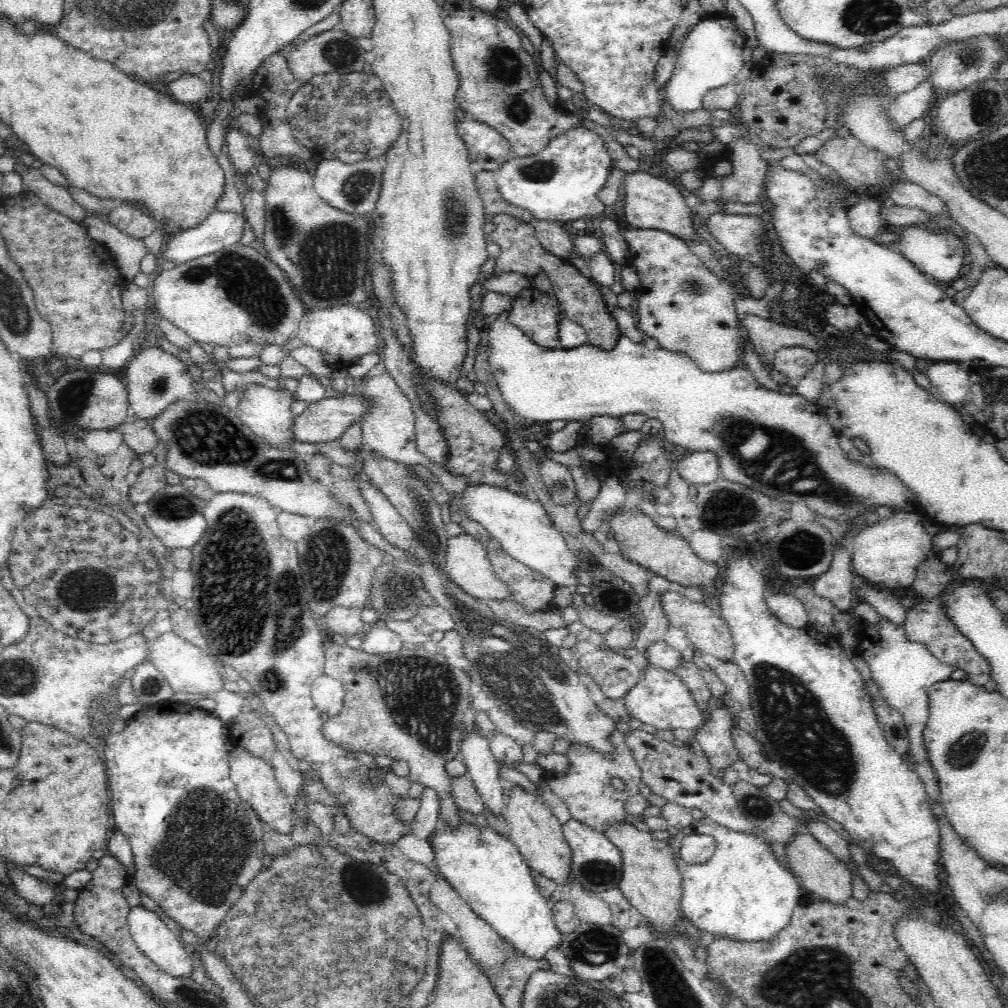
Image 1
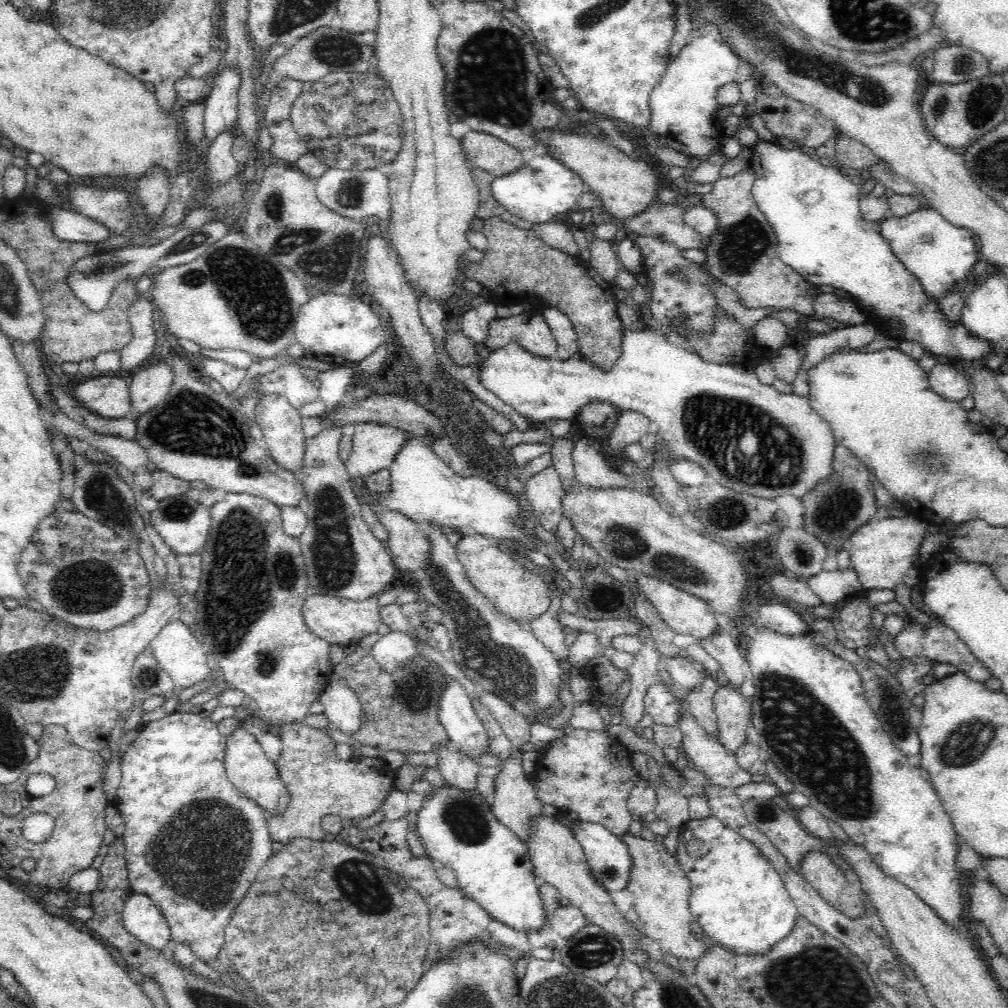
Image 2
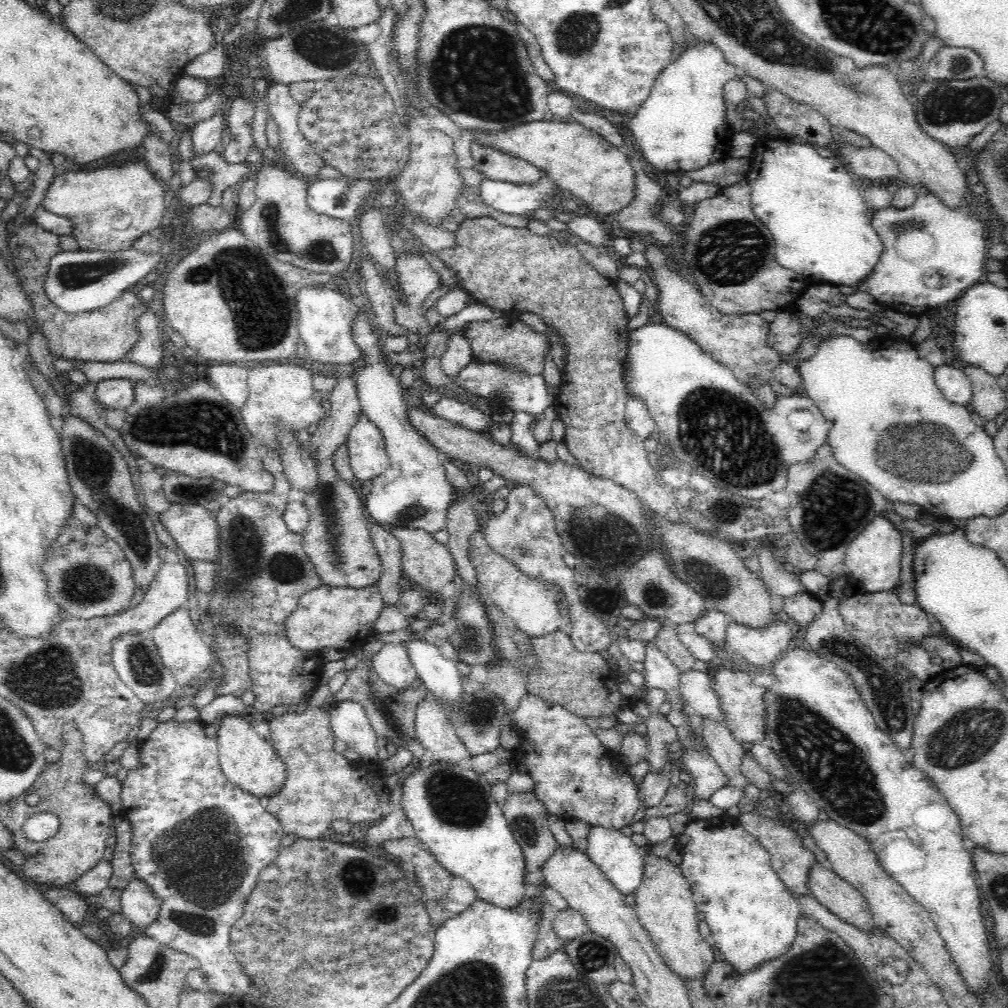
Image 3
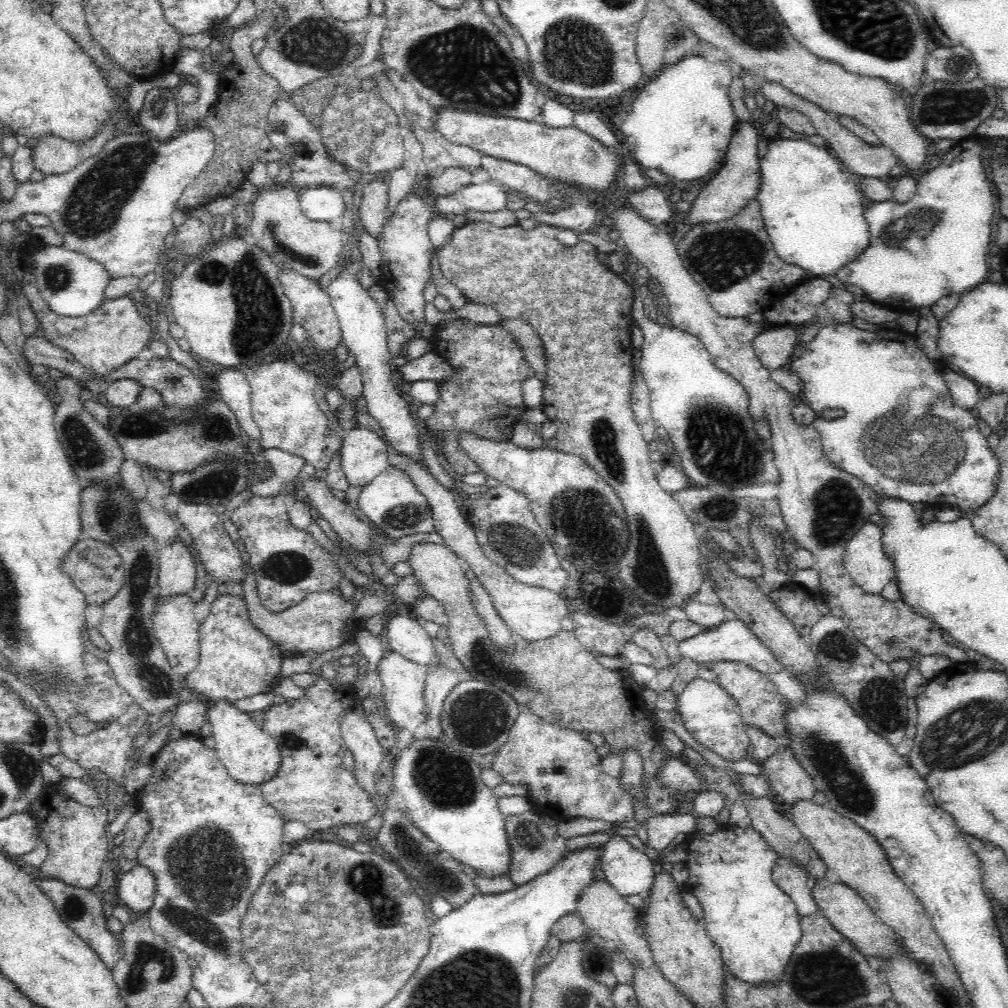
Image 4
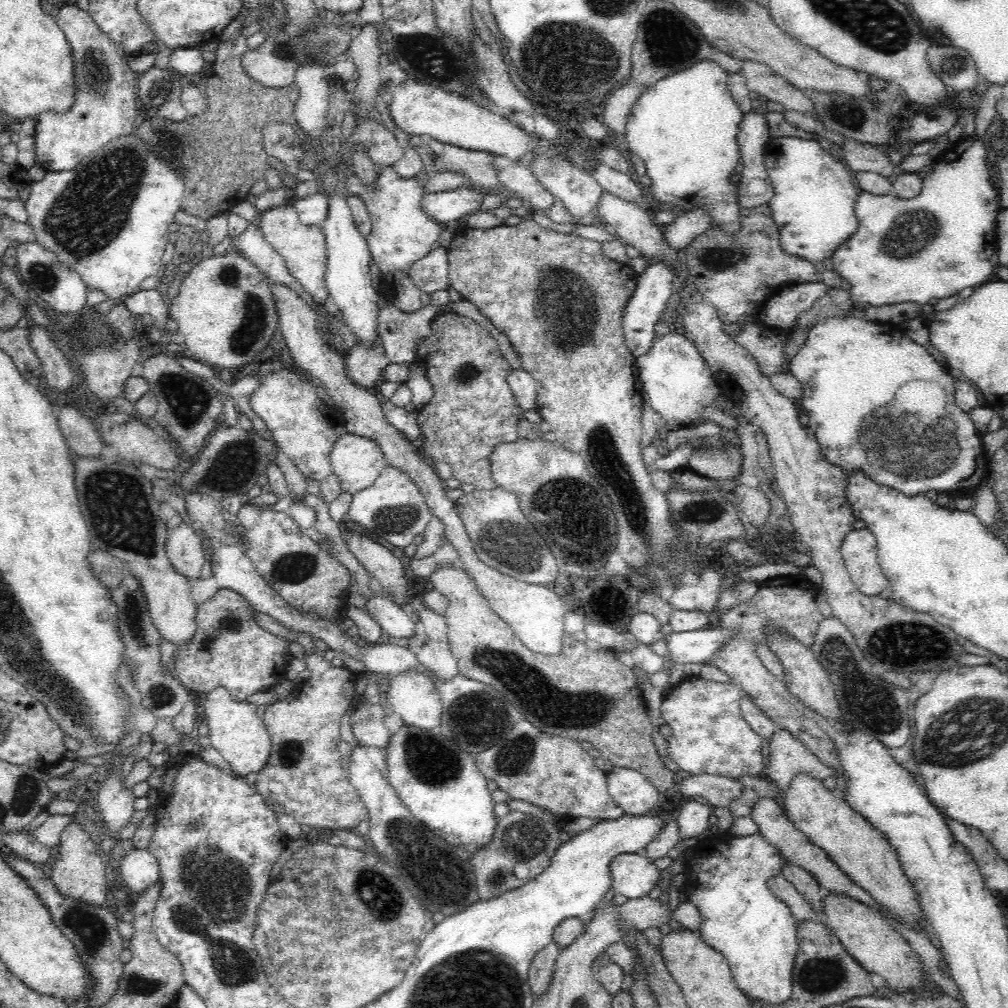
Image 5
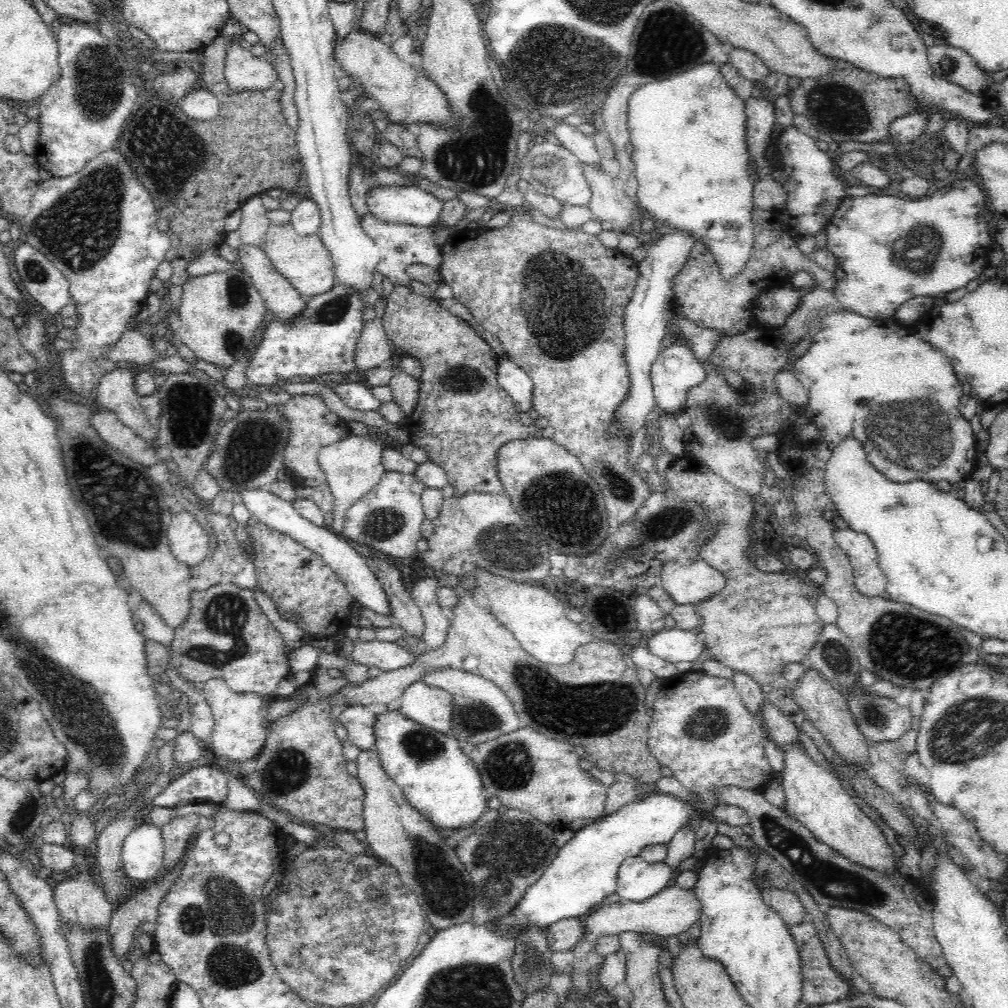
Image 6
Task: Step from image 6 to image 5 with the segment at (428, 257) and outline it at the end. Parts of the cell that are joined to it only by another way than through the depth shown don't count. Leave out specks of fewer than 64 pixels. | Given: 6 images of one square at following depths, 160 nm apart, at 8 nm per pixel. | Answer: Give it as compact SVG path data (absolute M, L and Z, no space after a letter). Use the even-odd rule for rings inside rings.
M393 165L380 168L376 179L370 186L364 184L354 174L344 176L344 189L362 198L371 216L372 229L365 237L372 251L372 259L378 269L389 272L394 280L393 304L402 312L416 312L422 308L420 290L408 276L408 268L413 262L425 258L432 252L432 244L438 240L443 224L428 218L420 209L420 198L424 193L415 177L402 178Z

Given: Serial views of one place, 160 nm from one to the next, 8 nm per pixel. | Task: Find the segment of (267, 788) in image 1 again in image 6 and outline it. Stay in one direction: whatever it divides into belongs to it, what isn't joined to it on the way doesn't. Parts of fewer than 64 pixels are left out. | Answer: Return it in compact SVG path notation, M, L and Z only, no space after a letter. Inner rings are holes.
M210 678L203 684L202 693L210 712L214 717L214 727L210 738L211 749L222 760L250 760L264 746L267 732L262 723L260 707L262 704L259 694L252 692L232 692L228 683L222 678Z

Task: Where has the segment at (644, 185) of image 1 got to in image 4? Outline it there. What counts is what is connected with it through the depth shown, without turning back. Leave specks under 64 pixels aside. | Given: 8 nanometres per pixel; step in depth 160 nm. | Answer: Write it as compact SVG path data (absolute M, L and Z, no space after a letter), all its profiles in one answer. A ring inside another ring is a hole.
M438 109L435 112L434 131L446 141L469 146L484 155L500 160L515 161L543 174L553 181L561 180L579 188L604 194L616 180L620 163L614 154L588 134L576 127L550 128L537 121L525 121L502 116L486 116L470 111Z

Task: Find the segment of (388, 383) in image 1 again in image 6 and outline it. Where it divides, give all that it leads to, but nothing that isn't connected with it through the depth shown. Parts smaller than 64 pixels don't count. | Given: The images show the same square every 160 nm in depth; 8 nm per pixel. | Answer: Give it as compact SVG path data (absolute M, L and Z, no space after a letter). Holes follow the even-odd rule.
M349 435L344 440L338 440L335 444L320 448L317 462L325 475L325 483L331 491L333 502L334 520L331 531L336 536L342 536L344 530L345 513L357 500L379 484L384 475L381 462L384 443L370 436Z

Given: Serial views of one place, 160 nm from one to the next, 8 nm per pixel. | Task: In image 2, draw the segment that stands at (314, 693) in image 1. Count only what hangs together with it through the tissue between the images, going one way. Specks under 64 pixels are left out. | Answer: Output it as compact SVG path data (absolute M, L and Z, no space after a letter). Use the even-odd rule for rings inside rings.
M345 683L326 684L319 699L325 708L323 716L342 733L354 736L362 728L361 702Z

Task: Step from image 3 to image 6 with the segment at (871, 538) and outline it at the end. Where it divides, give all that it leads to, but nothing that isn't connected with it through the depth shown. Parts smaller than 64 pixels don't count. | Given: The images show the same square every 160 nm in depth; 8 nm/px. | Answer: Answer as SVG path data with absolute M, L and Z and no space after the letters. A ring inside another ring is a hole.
M835 528L832 534L853 566L856 589L862 596L880 598L889 583L877 563L877 552L870 537L850 528Z

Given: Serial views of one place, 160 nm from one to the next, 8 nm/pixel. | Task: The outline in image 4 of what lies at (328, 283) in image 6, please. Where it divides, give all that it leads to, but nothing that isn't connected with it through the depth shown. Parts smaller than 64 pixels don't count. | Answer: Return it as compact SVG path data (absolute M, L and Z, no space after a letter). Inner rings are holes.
M271 183L268 184L254 196L249 205L249 210L251 221L243 234L252 244L255 244L268 257L271 257L275 263L281 262L284 266L288 266L312 280L319 280L321 276L324 276L338 264L339 256L344 248L345 235L341 230L333 230L327 222L313 221L304 216L299 205L299 192L291 185L274 187Z

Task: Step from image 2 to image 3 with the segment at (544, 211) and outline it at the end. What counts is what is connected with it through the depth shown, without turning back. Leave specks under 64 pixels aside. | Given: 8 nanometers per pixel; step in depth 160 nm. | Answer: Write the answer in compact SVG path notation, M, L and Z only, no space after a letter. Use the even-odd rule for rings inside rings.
M542 173L541 179L533 185L518 185L485 178L480 182L478 197L484 205L505 215L526 217L534 208L548 204L550 198L556 194L556 188L546 173Z

